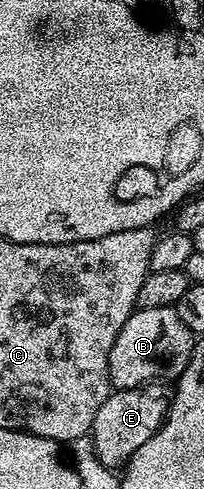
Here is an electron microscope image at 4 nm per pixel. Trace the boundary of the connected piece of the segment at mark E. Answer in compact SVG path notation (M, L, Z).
M164 384L141 385L138 389L119 389L110 392L109 398L95 414L91 430L93 454L109 469L120 470L133 458L135 451L151 439L169 416L171 393Z

